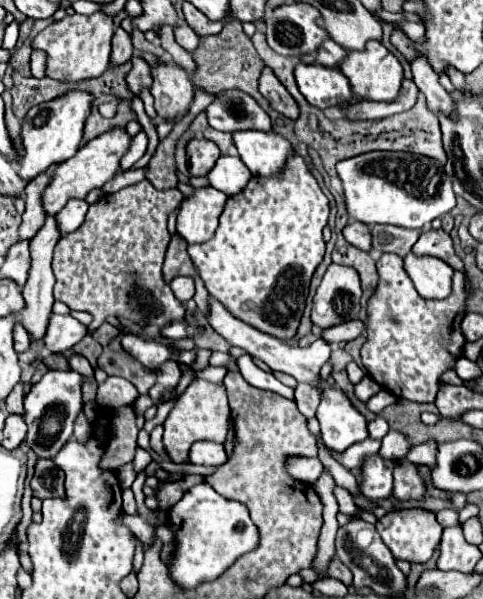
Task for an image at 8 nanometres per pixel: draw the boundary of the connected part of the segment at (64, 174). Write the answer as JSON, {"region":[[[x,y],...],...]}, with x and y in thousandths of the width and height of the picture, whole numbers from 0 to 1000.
{"region":[[[230,212],[226,219],[217,219],[213,225],[201,225],[197,232],[188,232],[184,239],[176,239],[172,245],[164,245],[164,252],[139,265],[139,272],[126,272],[106,299],[106,309],[93,316],[93,326],[89,326],[89,336],[93,336],[93,352],[101,359],[114,359],[122,356],[135,339],[151,329],[180,329],[180,322],[188,316],[201,316],[201,312],[213,312],[222,302],[230,302],[251,275],[251,262],[267,252],[267,242],[271,242],[271,225],[263,222],[259,212]]]}

